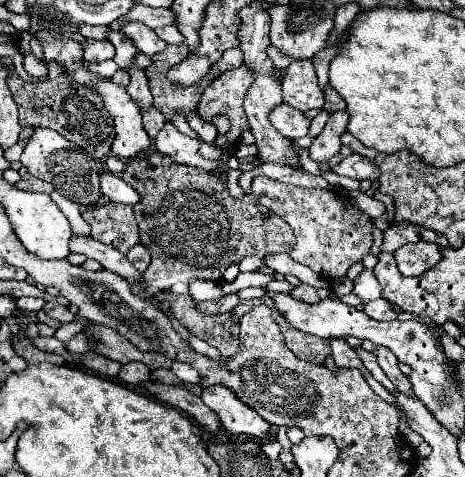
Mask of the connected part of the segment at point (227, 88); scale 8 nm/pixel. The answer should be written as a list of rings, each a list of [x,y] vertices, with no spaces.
[[[240,66],[236,70],[224,72],[218,80],[214,80],[206,92],[202,94],[198,114],[202,120],[210,122],[216,114],[226,114],[232,128],[228,134],[218,136],[218,148],[224,154],[232,154],[242,132],[248,130],[248,120],[242,108],[244,96],[252,86],[252,70],[248,66]]]

